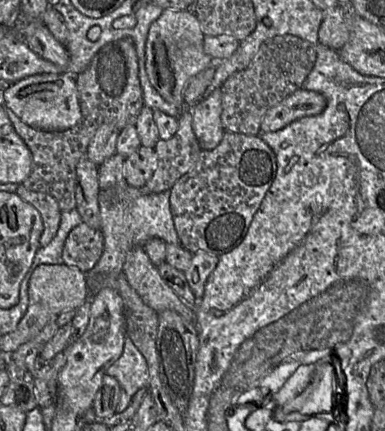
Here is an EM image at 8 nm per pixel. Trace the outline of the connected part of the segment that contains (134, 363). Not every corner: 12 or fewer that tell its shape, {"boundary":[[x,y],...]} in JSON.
{"boundary":[[127,335],[107,368],[121,387],[116,413],[149,383],[147,362]]}

